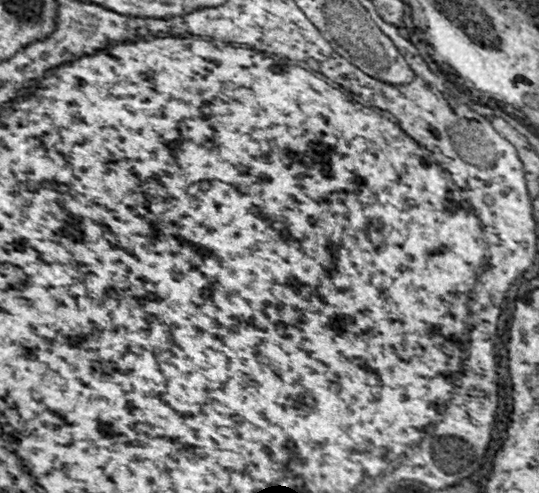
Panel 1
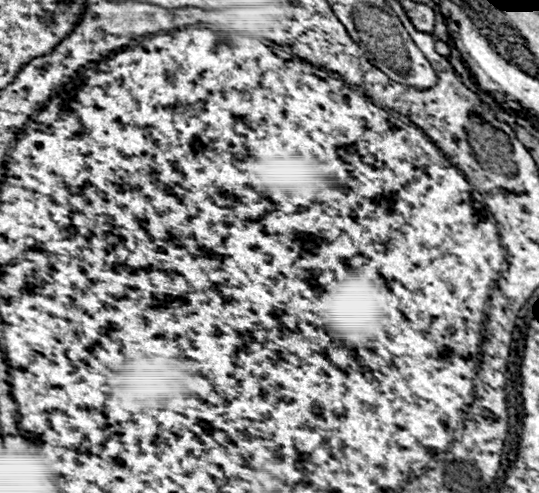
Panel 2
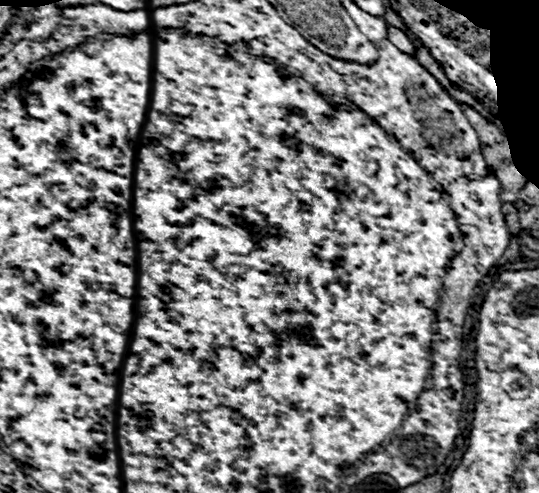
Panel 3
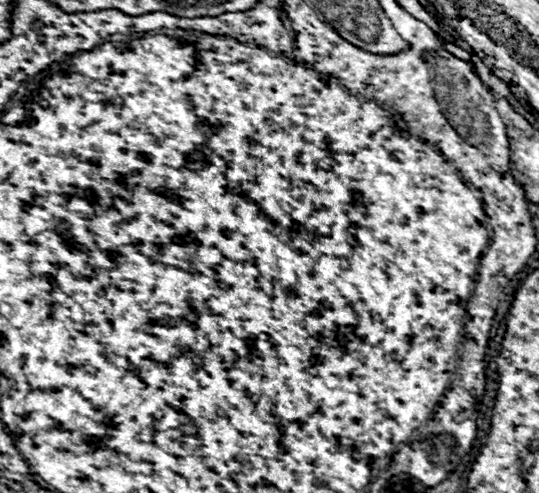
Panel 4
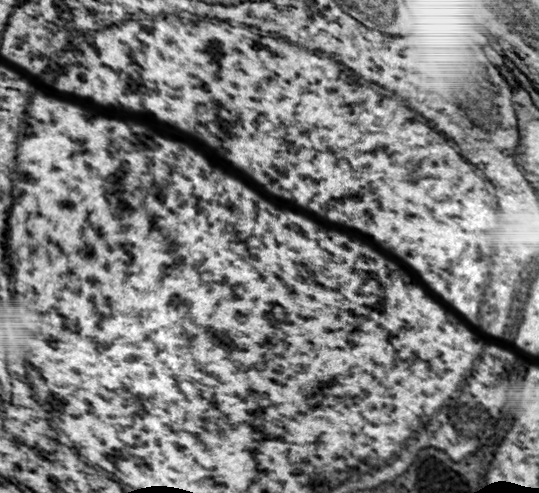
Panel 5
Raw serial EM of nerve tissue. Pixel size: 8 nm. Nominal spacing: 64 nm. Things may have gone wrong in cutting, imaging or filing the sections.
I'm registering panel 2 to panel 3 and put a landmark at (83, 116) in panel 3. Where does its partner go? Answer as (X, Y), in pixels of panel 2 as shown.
(121, 119)

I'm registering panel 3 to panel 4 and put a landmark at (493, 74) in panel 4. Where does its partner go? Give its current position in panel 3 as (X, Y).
(461, 77)

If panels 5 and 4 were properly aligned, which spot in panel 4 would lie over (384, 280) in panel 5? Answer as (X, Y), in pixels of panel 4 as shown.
(354, 316)

